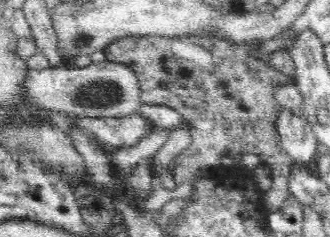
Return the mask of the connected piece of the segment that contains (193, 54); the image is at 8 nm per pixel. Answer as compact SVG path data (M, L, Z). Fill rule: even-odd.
M128 36L120 38L105 47L106 61L121 63L129 67L138 78L142 91L142 101L147 104L166 105L176 109L187 121L187 129L191 136L191 144L175 159L172 168L174 182L178 186L182 183L193 182L197 177L205 177L209 169L219 164L221 157L232 157L233 167L239 168L241 153L255 153L261 163L267 163L272 170L273 178L270 188L265 191L262 199L262 209L274 212L285 206L285 201L291 196L288 190L289 174L294 159L281 146L281 139L277 134L276 117L279 105L273 95L273 88L281 84L295 84L296 78L290 79L270 66L270 54L262 58L252 55L259 44L233 44L219 37L190 36L183 38L160 38ZM193 125L217 125L211 133L203 133ZM225 125L243 125L243 129L235 129L235 137L227 137Z

